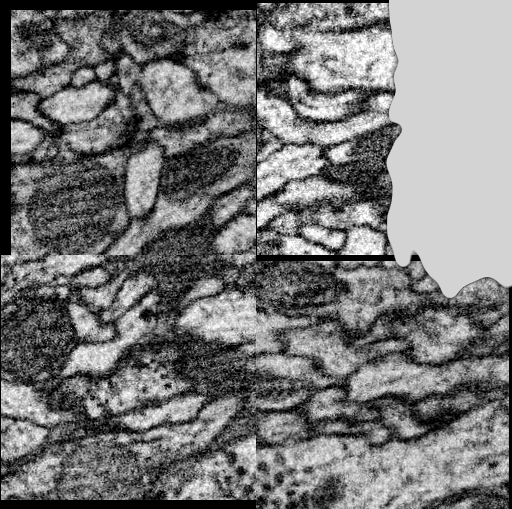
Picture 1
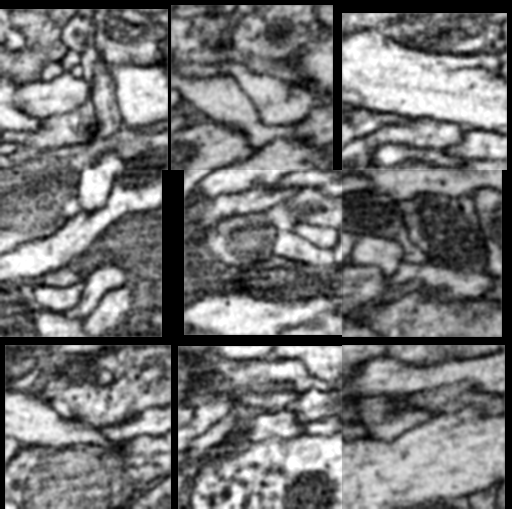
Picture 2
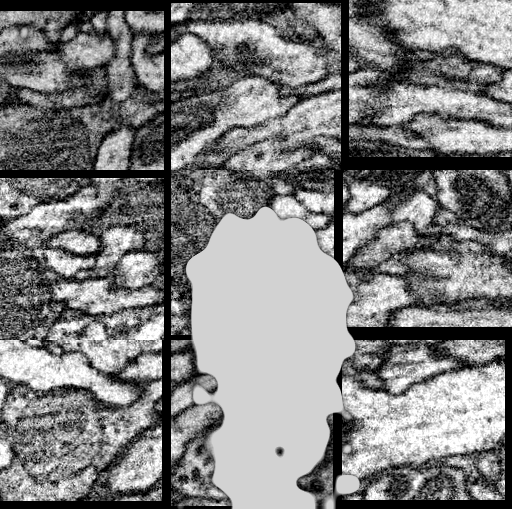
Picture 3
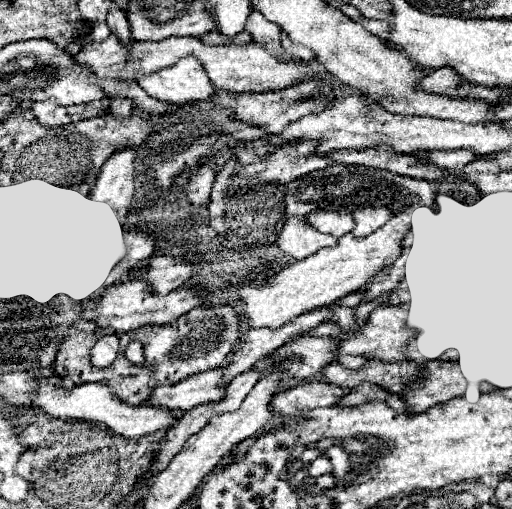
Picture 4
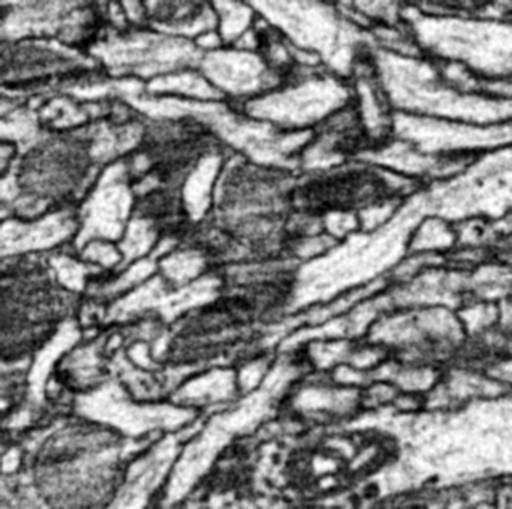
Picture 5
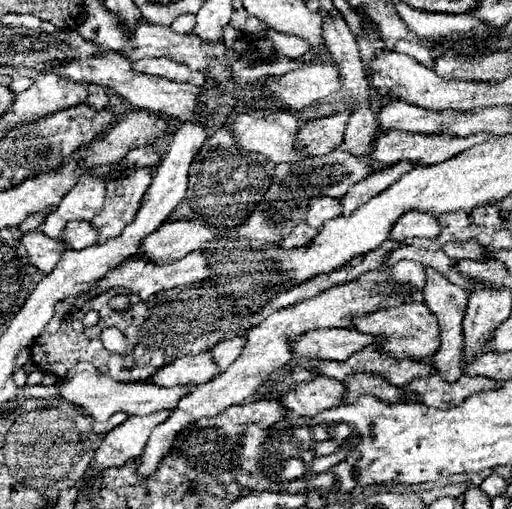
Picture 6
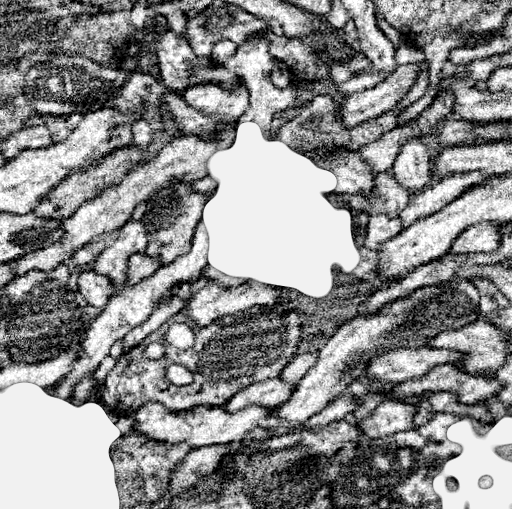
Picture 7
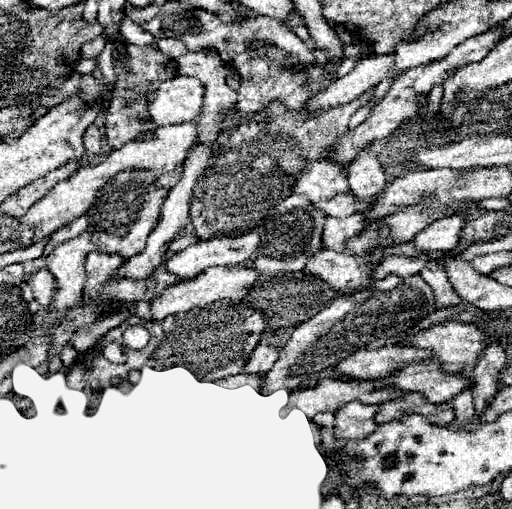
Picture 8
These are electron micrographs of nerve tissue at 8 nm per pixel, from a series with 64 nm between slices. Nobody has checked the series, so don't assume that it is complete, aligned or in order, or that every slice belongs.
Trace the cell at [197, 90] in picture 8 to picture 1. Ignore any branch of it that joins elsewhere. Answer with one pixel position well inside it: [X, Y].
[173, 91]

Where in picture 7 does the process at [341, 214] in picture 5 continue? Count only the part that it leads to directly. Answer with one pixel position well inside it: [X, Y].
[381, 229]

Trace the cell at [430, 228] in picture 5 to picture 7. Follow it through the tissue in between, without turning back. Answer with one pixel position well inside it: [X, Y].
[485, 237]

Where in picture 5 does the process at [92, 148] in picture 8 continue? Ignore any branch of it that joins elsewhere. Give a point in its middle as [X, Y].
[120, 114]

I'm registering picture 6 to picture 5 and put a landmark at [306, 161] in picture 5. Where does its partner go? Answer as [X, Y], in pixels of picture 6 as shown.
[282, 149]

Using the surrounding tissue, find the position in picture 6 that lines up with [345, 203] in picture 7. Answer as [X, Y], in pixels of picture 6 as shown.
[295, 180]

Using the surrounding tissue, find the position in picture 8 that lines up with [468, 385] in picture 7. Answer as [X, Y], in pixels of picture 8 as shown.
[422, 384]

